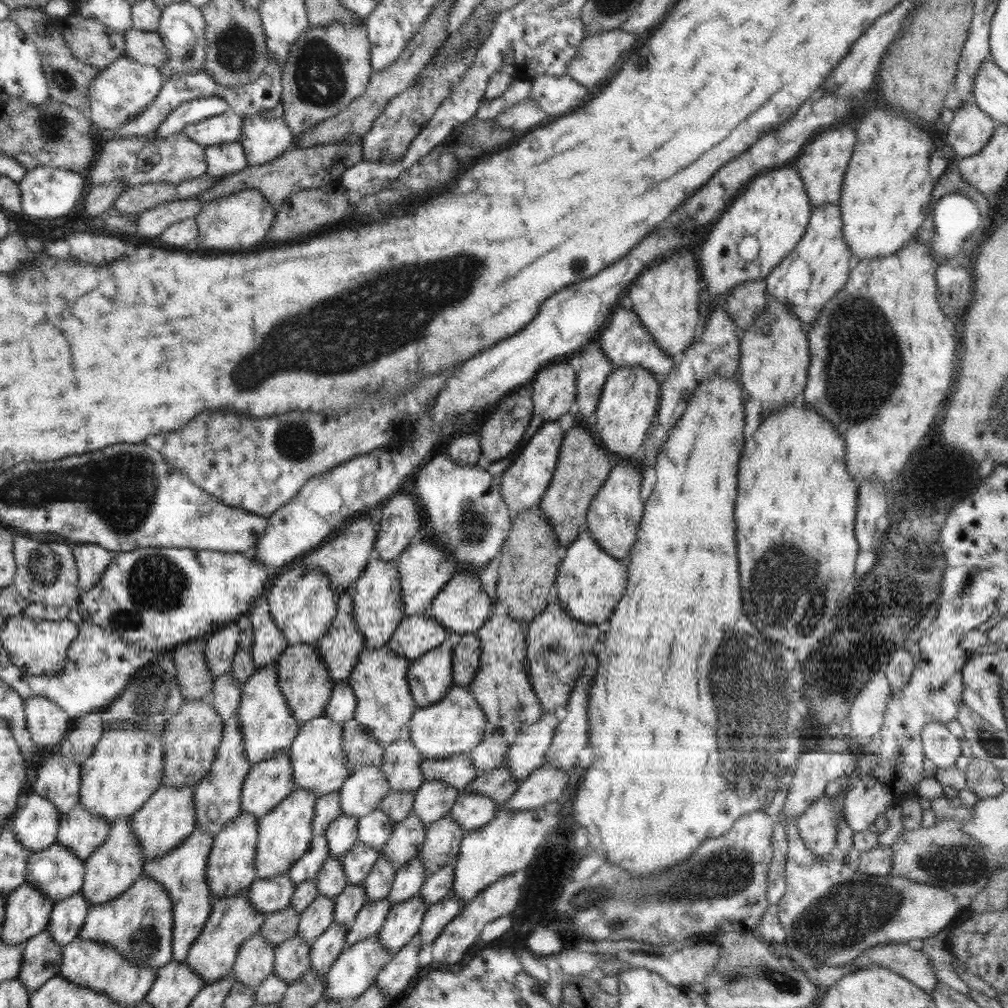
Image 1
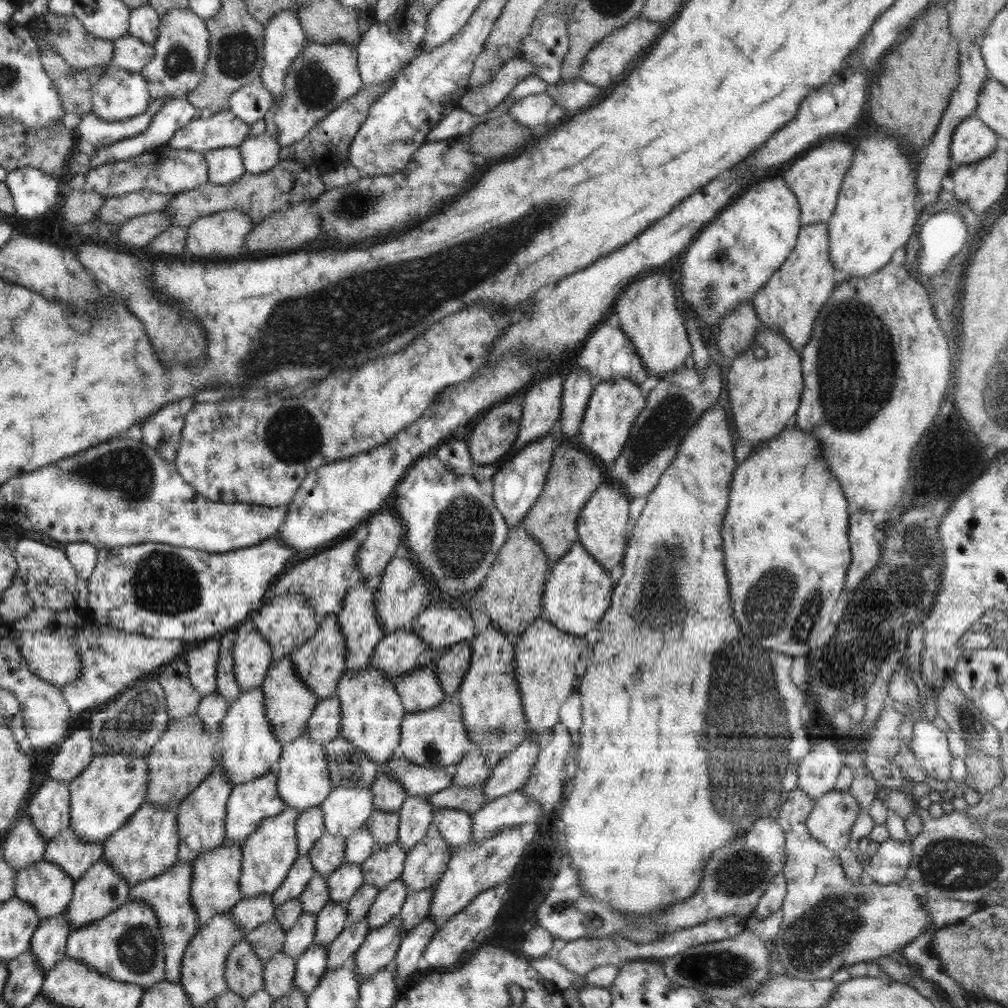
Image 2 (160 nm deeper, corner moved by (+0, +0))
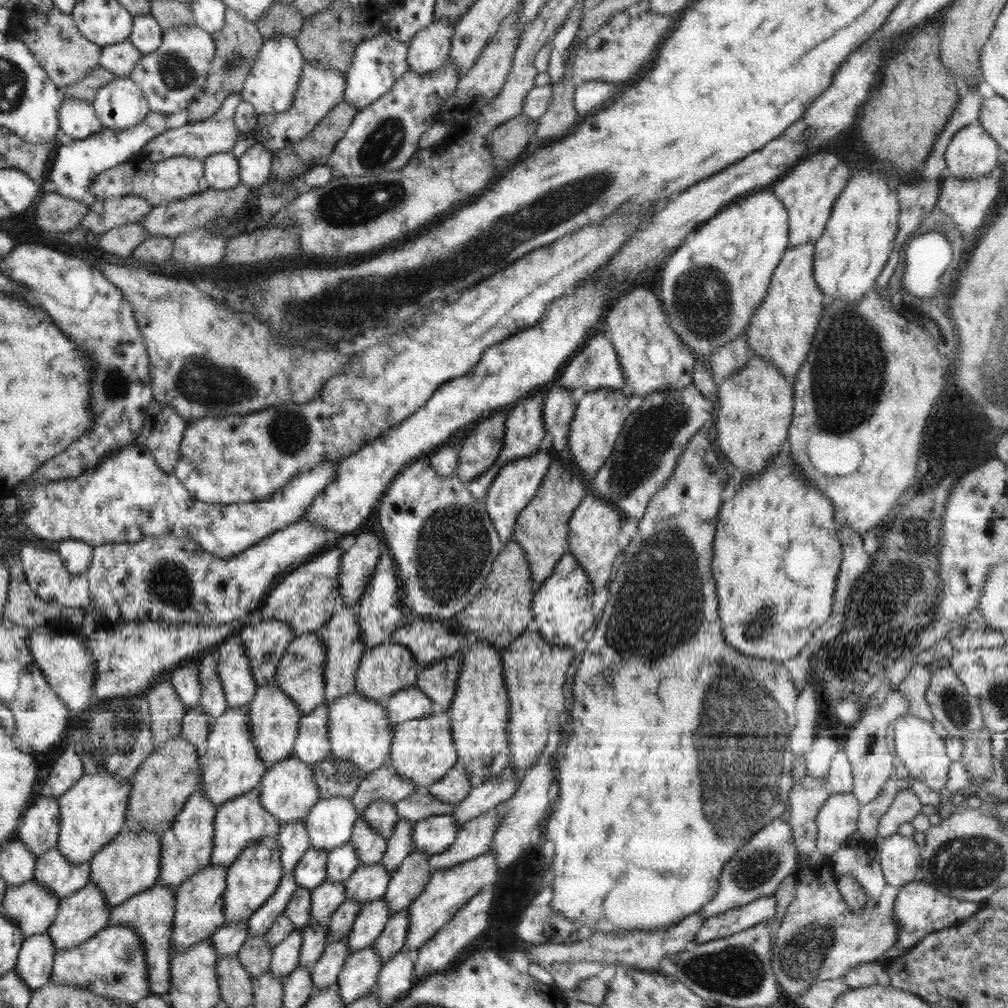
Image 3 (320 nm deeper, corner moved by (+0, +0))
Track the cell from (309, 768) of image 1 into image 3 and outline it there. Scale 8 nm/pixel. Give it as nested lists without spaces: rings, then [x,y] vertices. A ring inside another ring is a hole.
[[[293,754],[286,760],[277,762],[266,769],[258,787],[262,806],[279,819],[280,825],[305,819],[309,810],[320,800],[320,791],[314,780],[316,774],[312,765],[300,762]]]

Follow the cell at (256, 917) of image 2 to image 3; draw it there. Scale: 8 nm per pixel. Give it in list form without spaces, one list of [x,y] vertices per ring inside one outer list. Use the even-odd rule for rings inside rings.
[[[247,920],[226,922],[212,934],[213,947],[217,956],[237,956],[241,946],[248,938]]]

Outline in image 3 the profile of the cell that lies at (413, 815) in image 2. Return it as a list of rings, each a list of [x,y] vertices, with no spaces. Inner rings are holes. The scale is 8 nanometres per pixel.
[[[400,818],[393,835],[387,840],[384,856],[379,860],[379,863],[389,872],[396,871],[406,856],[413,852],[414,825],[414,820]]]

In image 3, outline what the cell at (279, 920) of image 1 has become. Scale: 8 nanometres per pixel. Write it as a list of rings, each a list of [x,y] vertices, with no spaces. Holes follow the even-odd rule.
[[[265,936],[248,937],[237,954],[242,966],[252,978],[269,970],[273,949],[265,940]]]

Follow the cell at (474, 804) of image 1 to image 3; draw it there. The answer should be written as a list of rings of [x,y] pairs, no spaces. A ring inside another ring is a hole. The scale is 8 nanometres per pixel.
[[[451,814],[417,820],[413,828],[413,851],[430,855],[444,852],[456,840],[459,828]]]

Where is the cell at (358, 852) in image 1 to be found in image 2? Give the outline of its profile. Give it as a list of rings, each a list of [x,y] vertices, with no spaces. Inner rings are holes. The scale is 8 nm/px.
[[[344,862],[330,873],[326,882],[329,888],[329,900],[347,906],[352,896],[364,884],[361,864]]]

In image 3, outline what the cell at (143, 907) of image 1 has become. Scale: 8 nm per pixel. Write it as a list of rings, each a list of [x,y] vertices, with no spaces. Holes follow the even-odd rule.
[[[108,924],[86,942],[70,950],[58,950],[49,982],[81,986],[102,998],[117,998],[133,1006],[150,993],[145,945],[140,935],[127,924]]]

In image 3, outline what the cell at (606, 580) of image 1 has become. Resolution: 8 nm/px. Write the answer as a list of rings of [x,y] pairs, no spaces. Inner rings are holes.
[[[569,551],[562,555],[548,577],[534,592],[532,599],[533,628],[546,639],[550,645],[572,647],[581,638],[588,637],[594,626],[592,596],[594,587],[579,565],[577,558]]]

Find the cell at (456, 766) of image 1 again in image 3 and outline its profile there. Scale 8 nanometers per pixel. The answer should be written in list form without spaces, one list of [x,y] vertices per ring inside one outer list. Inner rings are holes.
[[[383,765],[380,768],[366,773],[360,781],[356,794],[351,797],[352,804],[361,817],[374,801],[388,801],[396,803],[418,792],[416,785],[410,784],[398,774],[393,766]]]

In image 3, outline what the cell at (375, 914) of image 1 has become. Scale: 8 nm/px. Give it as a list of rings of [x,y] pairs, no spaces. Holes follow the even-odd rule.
[[[348,938],[327,944],[319,960],[310,966],[315,990],[336,985],[338,975],[343,970],[346,957],[349,955],[347,940]]]

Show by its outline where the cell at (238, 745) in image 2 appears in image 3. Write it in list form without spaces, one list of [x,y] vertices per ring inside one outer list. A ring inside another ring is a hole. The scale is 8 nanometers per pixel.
[[[247,706],[227,709],[222,716],[214,720],[207,736],[206,752],[199,756],[202,780],[197,791],[206,795],[215,806],[232,801],[261,784],[267,766],[257,755],[256,745],[250,733],[250,715]]]

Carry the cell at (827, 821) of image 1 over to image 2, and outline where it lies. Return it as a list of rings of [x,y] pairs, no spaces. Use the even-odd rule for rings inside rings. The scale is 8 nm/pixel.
[[[831,791],[814,801],[806,826],[820,844],[838,854],[848,847],[858,813],[859,803],[848,791]]]

